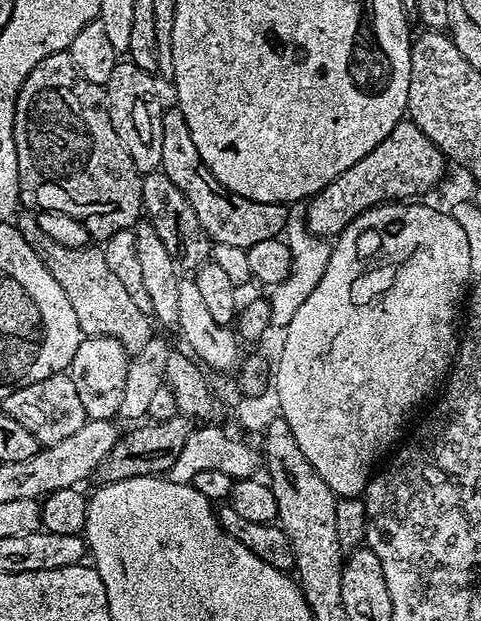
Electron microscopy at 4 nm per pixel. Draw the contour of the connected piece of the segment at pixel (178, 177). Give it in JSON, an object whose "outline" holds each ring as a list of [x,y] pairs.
{"outline":[[[167,107],[161,119],[161,172],[169,177],[181,189],[193,209],[201,226],[215,245],[241,247],[247,250],[253,243],[262,243],[265,239],[279,237],[287,223],[288,206],[277,203],[261,203],[245,199],[229,191],[209,171],[209,167],[197,155],[197,146],[178,107]]]}

